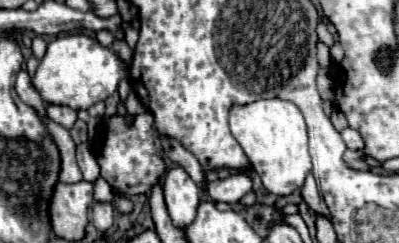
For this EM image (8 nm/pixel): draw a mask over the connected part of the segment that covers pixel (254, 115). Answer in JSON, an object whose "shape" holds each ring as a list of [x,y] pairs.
{"shape":[[[262,98],[250,104],[234,104],[230,108],[230,130],[248,156],[252,168],[260,174],[264,188],[276,196],[296,192],[312,170],[304,116],[298,106],[288,100]]]}

